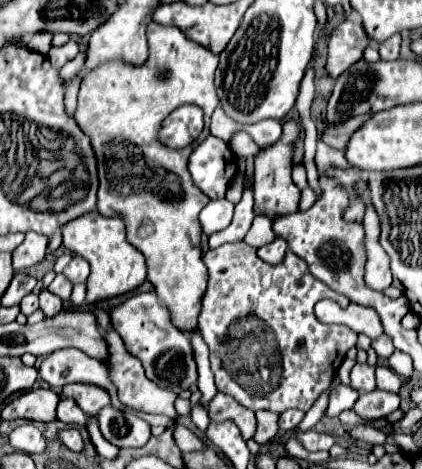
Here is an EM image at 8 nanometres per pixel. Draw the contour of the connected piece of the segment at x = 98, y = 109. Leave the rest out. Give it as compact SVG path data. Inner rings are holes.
M150 23L146 35L150 47L148 65L132 69L130 65L114 61L112 65L102 65L88 73L80 85L74 119L90 137L96 155L100 179L98 211L104 217L124 219L128 241L146 257L148 281L154 285L164 305L168 305L174 325L188 331L196 329L200 291L204 293L204 285L208 283L208 271L202 263L202 227L198 215L210 203L208 195L204 195L190 177L188 157L196 145L210 135L210 115L218 107L214 87L218 55L186 39L174 25ZM186 103L202 107L206 121L204 131L192 147L162 147L164 151L160 151L160 147L156 147L160 123L176 107Z

